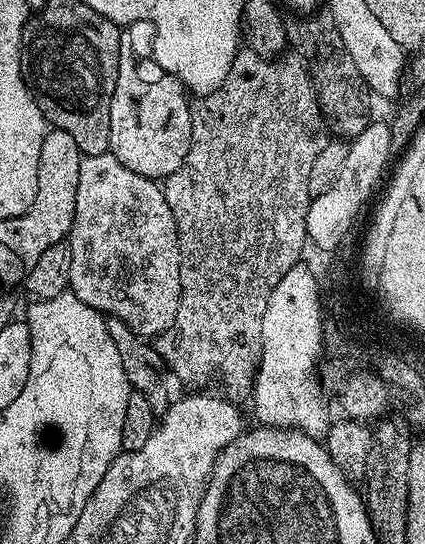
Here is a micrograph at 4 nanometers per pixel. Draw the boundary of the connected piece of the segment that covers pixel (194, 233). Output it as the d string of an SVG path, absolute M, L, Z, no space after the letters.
M238 50L235 61L231 65L231 73L227 73L227 81L223 81L223 85L219 85L215 93L194 98L189 112L191 113L191 145L187 149L187 157L183 157L183 165L179 165L175 173L171 173L163 180L165 200L175 217L177 240L181 250L179 313L175 313L173 324L161 335L156 336L155 346L174 380L182 379L185 383L205 383L214 375L215 378L221 379L223 386L230 387L233 391L248 392L254 384L254 375L257 374L261 359L260 338L267 299L271 296L275 285L283 280L283 275L302 258L301 250L307 247L305 230L311 198L309 194L311 165L327 145L327 138L325 139L327 124L317 100L317 90L313 88L313 79L304 61L296 53L285 53L276 59L265 59L254 51Z

